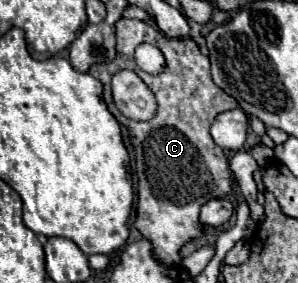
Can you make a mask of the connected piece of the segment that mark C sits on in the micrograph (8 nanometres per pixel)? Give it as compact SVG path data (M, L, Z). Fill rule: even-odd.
M122 18L116 24L118 38L118 56L112 64L94 64L92 76L98 78L104 86L104 102L112 116L126 126L130 144L134 148L136 176L138 176L138 206L134 228L152 244L154 258L164 266L180 264L180 248L192 240L202 236L200 224L200 208L212 200L230 194L232 190L232 172L228 168L228 160L220 146L214 144L212 136L208 136L208 126L214 116L236 108L236 100L220 90L210 76L210 60L200 54L196 42L192 38L172 38L162 36L158 28L148 22ZM142 42L154 44L166 56L166 70L158 76L150 76L136 68L134 48ZM120 70L136 72L144 84L152 90L158 100L158 112L154 118L146 122L132 122L124 118L112 102L110 80Z

